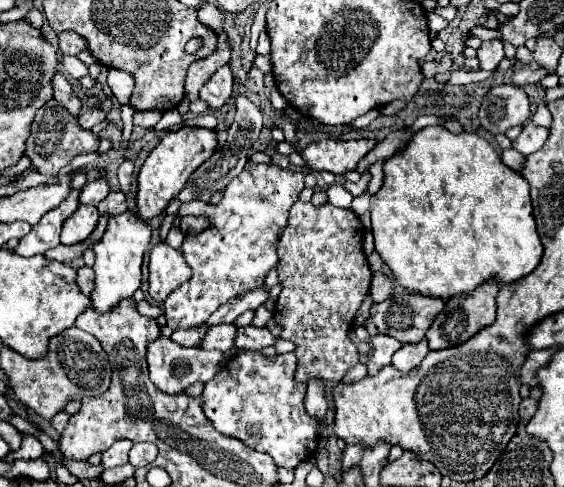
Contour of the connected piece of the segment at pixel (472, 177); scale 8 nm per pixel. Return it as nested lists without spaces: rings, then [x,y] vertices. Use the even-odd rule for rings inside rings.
[[[438,124],[416,132],[402,154],[386,160],[384,184],[372,196],[370,214],[376,252],[400,286],[422,296],[450,298],[466,294],[490,278],[498,284],[512,284],[528,276],[542,260],[544,248],[536,232],[526,180],[508,168],[478,134],[452,134]]]

